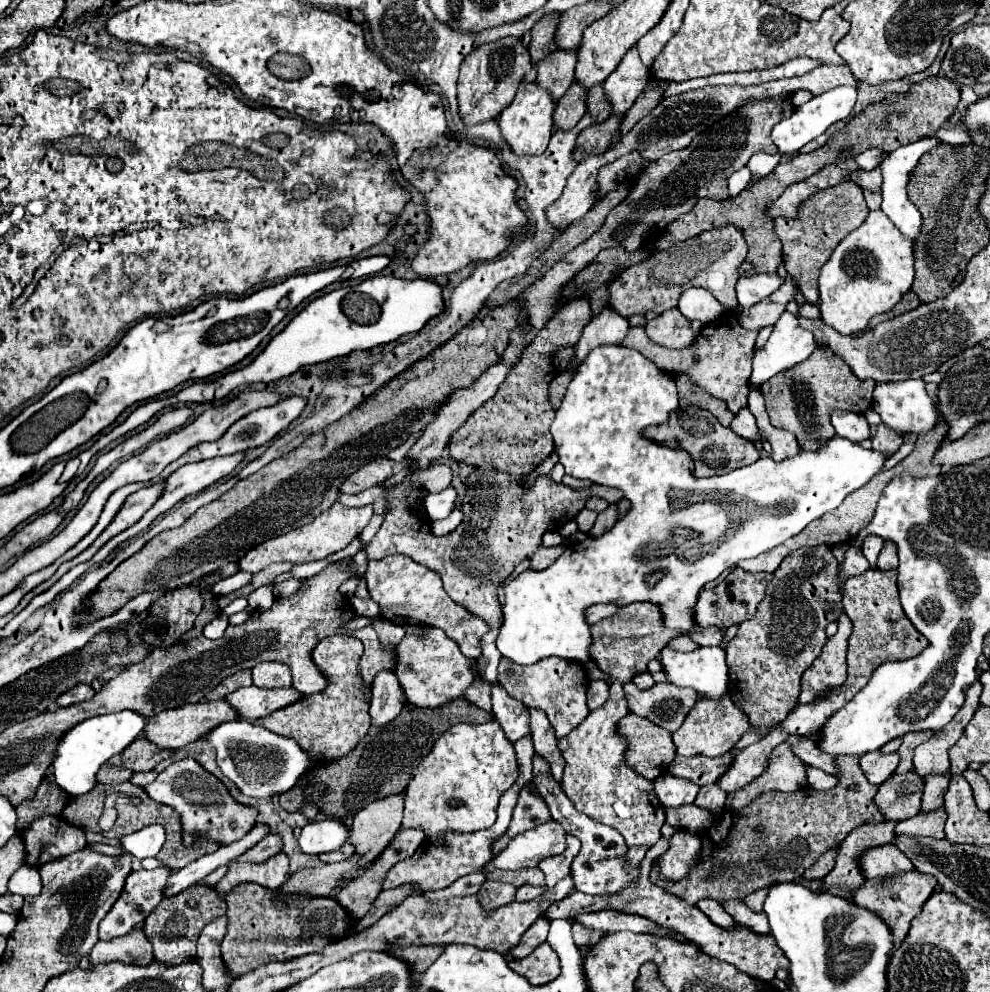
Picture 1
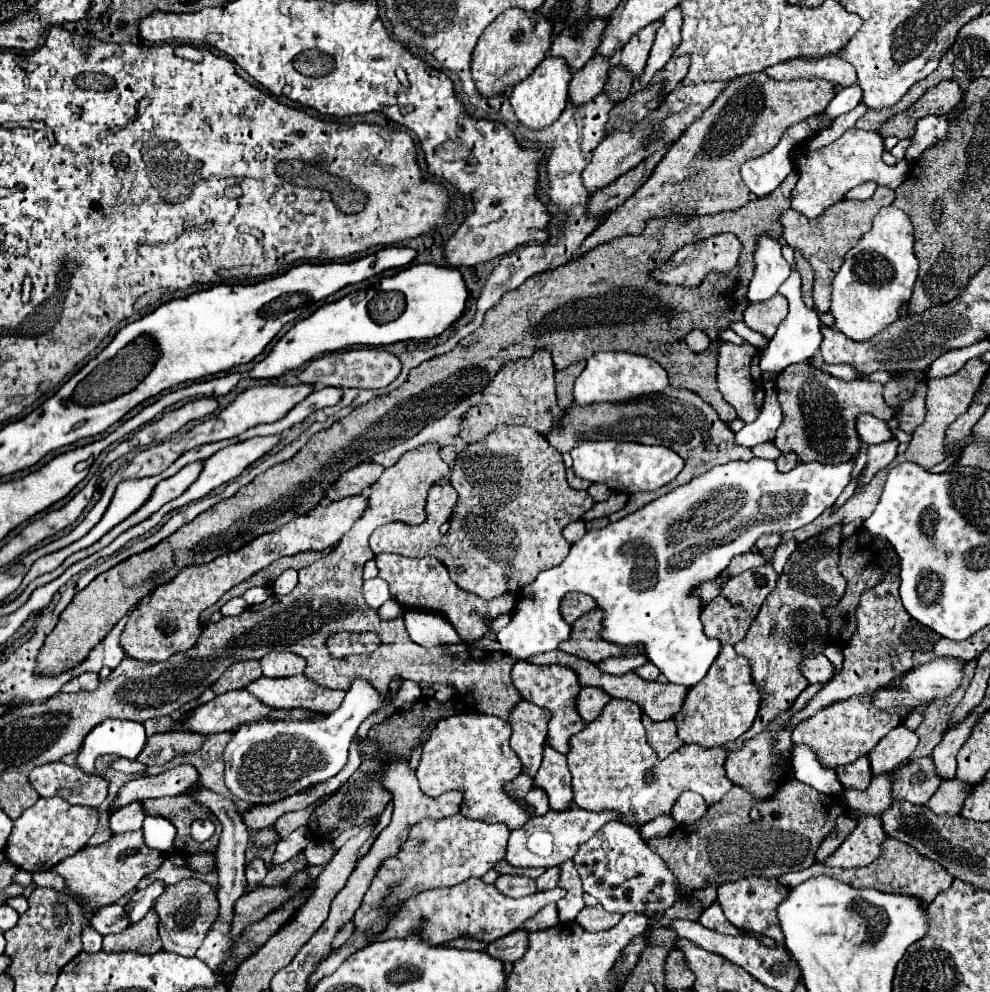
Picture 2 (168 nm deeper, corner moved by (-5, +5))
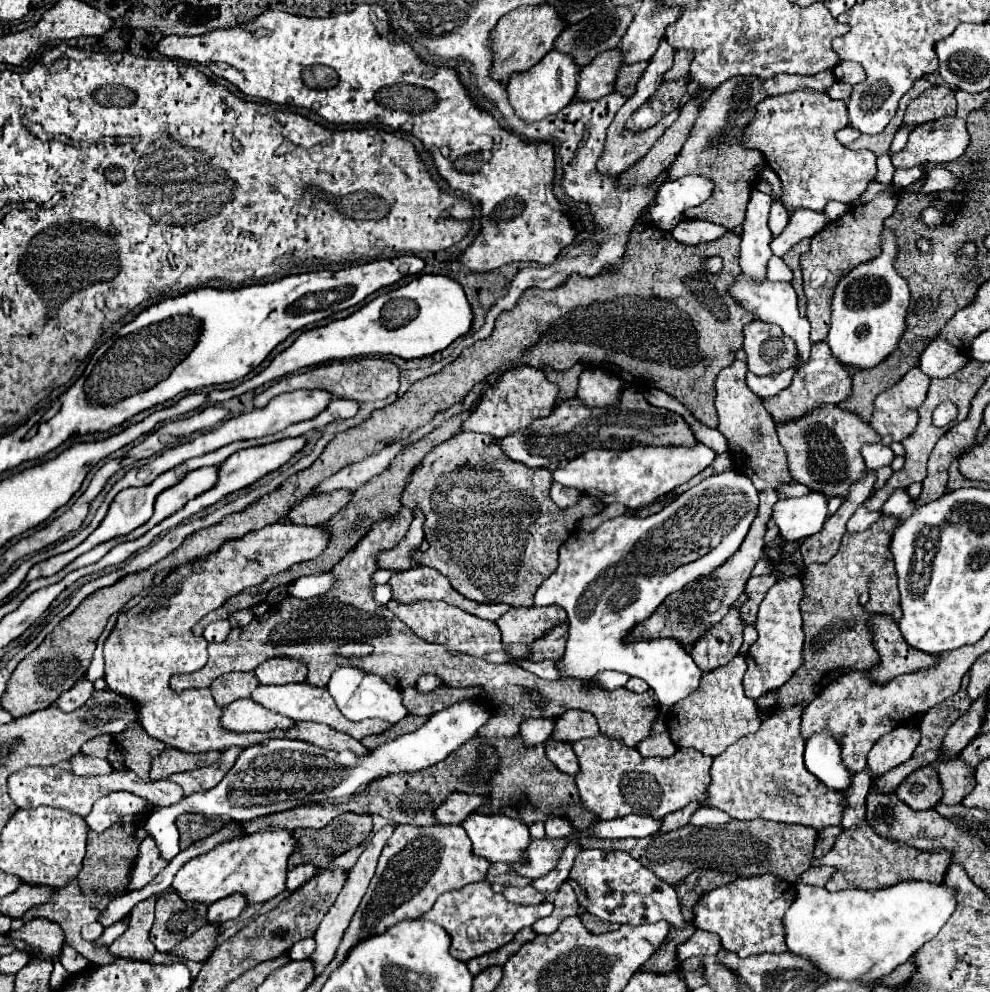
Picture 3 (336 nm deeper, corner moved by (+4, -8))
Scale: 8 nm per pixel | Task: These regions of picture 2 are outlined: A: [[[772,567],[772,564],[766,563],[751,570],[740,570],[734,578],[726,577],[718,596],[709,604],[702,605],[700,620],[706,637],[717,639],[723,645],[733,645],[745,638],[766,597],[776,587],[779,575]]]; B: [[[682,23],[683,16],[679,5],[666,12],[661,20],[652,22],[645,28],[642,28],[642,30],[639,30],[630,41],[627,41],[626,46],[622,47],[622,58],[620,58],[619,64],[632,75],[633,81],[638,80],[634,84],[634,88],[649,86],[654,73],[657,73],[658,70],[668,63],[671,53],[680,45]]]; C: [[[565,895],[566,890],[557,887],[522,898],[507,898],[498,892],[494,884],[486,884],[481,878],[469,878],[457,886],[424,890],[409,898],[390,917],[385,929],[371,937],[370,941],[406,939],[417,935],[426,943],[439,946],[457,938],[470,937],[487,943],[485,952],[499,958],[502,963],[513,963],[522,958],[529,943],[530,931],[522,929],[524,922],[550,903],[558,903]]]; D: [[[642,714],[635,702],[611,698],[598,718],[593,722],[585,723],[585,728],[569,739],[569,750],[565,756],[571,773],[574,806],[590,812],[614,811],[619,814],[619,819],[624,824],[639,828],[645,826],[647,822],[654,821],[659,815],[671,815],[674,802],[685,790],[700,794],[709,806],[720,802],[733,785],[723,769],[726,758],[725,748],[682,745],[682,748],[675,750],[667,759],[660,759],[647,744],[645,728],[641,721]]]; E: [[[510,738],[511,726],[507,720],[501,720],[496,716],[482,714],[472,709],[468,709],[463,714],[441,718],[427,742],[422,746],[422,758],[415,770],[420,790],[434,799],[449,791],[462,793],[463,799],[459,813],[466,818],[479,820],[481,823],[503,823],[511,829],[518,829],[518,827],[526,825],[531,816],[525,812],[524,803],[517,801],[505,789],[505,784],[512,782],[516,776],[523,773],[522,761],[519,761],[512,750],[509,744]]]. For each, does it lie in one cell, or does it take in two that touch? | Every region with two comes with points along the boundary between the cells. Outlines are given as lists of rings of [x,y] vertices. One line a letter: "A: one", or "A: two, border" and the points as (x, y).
A: one
B: two, border (661, 20), (661, 24), (655, 31), (645, 66), (640, 77), (637, 79)
C: two, border (521, 929), (515, 929), (487, 944)
D: one
E: one

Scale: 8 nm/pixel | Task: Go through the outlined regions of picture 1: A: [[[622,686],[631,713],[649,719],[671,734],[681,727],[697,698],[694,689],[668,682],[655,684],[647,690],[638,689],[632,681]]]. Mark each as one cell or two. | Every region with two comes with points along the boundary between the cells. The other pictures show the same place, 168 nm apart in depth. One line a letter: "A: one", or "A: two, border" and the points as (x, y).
A: one

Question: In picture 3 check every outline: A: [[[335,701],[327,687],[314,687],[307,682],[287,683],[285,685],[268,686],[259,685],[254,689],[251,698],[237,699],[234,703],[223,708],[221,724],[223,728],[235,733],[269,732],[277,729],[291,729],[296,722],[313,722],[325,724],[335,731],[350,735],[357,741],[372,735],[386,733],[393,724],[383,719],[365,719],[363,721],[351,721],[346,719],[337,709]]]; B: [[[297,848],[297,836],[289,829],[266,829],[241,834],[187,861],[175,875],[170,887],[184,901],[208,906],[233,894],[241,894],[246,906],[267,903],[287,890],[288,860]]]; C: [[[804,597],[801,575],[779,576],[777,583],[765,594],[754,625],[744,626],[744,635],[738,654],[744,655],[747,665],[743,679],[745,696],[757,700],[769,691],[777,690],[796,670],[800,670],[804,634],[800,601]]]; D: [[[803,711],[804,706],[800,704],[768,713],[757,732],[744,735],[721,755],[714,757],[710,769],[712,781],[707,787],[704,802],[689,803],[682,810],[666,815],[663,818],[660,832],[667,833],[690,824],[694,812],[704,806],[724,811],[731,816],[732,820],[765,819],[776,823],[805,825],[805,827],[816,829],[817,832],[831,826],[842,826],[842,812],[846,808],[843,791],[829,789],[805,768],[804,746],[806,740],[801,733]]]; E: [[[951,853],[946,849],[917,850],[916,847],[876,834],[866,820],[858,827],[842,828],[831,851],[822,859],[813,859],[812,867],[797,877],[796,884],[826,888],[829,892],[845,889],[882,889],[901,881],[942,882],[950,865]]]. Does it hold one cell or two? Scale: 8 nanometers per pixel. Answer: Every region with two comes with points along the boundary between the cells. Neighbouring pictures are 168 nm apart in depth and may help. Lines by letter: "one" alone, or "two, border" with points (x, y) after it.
A: two, border (250, 698), (262, 706), (296, 721)
B: one
C: two, border (754, 625), (757, 638), (748, 647), (745, 655)
D: one
E: two, border (812, 866), (824, 864), (830, 865), (834, 869), (825, 883), (826, 887)

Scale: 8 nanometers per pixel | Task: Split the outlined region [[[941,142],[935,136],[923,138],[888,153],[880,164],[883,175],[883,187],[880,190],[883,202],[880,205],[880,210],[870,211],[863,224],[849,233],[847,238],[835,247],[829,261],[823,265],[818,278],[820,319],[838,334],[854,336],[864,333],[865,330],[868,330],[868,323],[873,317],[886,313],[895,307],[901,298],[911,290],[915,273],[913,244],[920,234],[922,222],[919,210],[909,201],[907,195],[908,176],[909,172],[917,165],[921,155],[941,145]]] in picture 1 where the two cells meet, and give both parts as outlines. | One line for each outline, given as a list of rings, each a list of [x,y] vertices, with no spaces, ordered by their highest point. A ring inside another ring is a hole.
[[[933,136],[908,143],[907,145],[901,146],[899,149],[888,153],[885,160],[880,164],[883,175],[883,187],[881,187],[880,190],[880,192],[882,192],[883,202],[880,205],[880,211],[885,213],[889,219],[892,219],[895,227],[897,227],[903,235],[906,235],[909,239],[913,240],[913,242],[916,241],[918,234],[920,234],[922,222],[919,210],[911,201],[909,201],[907,195],[906,187],[909,172],[915,168],[915,165],[917,165],[923,153],[929,152],[931,149],[941,145],[941,142],[941,140]]]
[[[880,210],[870,211],[863,224],[835,247],[829,261],[821,269],[818,278],[820,319],[843,336],[854,336],[868,330],[868,323],[873,317],[895,307],[911,290],[915,273],[913,244],[913,240],[903,235],[885,213]]]

